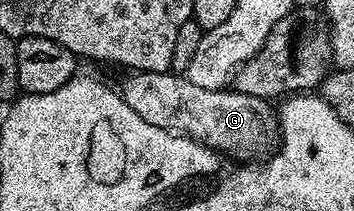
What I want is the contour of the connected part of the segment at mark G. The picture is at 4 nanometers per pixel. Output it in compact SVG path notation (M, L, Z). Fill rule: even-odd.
M132 71L127 74L124 81L122 96L130 107L130 111L138 111L146 123L154 127L162 127L167 133L174 133L177 137L188 137L196 141L199 145L205 145L208 149L214 149L217 153L228 159L235 159L244 163L255 153L260 153L268 145L268 136L273 136L278 125L278 117L271 109L269 102L263 97L237 93L231 87L222 89L207 89L197 87L195 83L190 83L187 76L177 75L175 72L166 73L141 73Z

